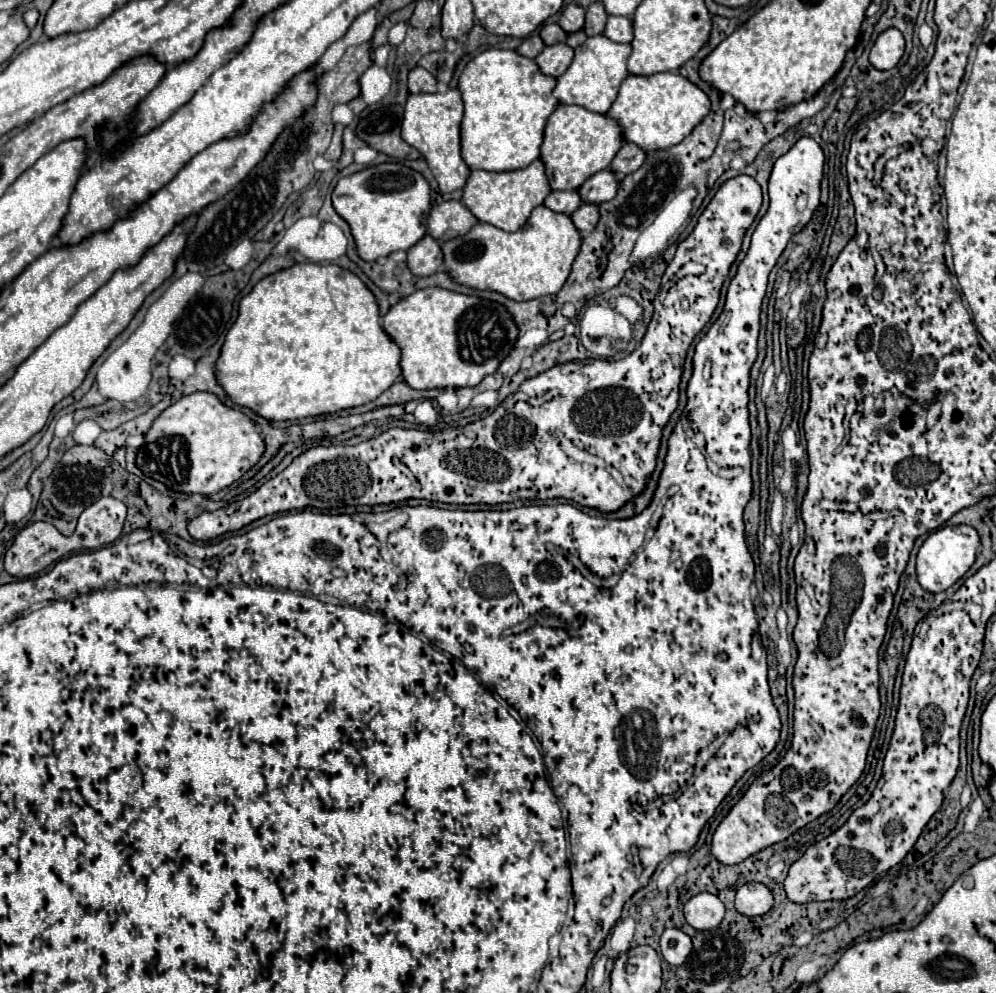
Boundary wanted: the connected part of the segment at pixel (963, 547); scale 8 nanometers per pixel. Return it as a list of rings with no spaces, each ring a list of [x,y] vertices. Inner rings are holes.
[[[944,525],[934,533],[930,533],[916,557],[916,579],[920,587],[930,593],[940,593],[952,587],[960,577],[964,577],[964,573],[974,563],[978,547],[980,547],[980,537],[976,529],[970,525],[954,525],[954,527]]]

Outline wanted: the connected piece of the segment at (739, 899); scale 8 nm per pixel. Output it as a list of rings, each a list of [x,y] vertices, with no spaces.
[[[746,883],[736,891],[736,911],[748,917],[754,915],[764,915],[772,909],[772,893],[766,885],[762,883]]]

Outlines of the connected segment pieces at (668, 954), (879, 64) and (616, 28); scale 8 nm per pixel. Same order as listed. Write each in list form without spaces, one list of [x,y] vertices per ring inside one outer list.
[[[676,927],[664,929],[660,937],[660,951],[670,965],[682,965],[692,951],[692,939]]]
[[[888,27],[878,35],[870,51],[870,63],[876,69],[892,69],[904,55],[904,37],[896,27]]]
[[[610,15],[604,27],[604,35],[616,43],[630,43],[632,41],[632,21],[628,17]]]

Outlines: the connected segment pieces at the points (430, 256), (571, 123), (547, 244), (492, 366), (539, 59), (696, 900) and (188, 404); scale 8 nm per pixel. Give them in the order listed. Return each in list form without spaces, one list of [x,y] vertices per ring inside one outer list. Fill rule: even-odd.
[[[424,235],[414,247],[408,249],[406,265],[418,277],[428,277],[436,273],[442,267],[442,253],[438,241],[432,241],[432,237]]]
[[[558,105],[546,121],[544,141],[540,145],[540,161],[544,163],[550,189],[578,189],[588,177],[610,167],[620,145],[620,129],[608,117],[578,105]]]
[[[540,205],[514,233],[488,223],[476,223],[466,235],[442,243],[442,253],[446,273],[452,281],[478,291],[496,291],[514,301],[530,301],[562,289],[572,261],[580,251],[580,241],[582,237],[568,215]]]
[[[440,287],[420,289],[408,297],[402,297],[382,317],[382,329],[400,347],[402,379],[412,389],[474,387],[484,379],[484,375],[490,375],[498,369],[498,365],[512,351],[518,339],[518,329],[510,313],[502,305],[486,301],[486,299],[478,299],[472,295],[440,289]]]
[[[566,43],[544,47],[542,53],[534,57],[534,63],[538,65],[540,73],[550,77],[560,77],[560,73],[564,73],[572,63],[572,53],[574,49],[570,49]]]
[[[698,893],[684,905],[684,917],[694,929],[708,931],[720,925],[724,917],[724,905],[712,893]]]
[[[192,393],[178,399],[154,419],[144,439],[136,455],[138,469],[186,495],[218,493],[254,467],[264,453],[256,425],[242,411],[220,403],[214,393]]]

